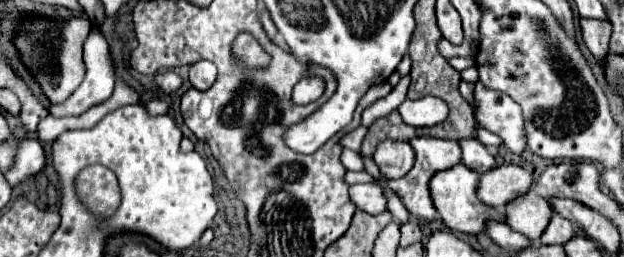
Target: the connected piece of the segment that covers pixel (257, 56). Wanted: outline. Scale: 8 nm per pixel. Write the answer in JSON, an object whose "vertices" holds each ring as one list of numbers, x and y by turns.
{"vertices":[[240,33,238,39,234,41,234,55,242,63,246,63,248,67,266,67,270,61,268,53,248,33]]}

